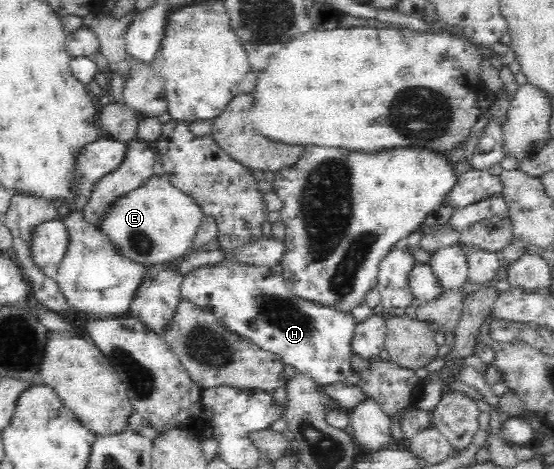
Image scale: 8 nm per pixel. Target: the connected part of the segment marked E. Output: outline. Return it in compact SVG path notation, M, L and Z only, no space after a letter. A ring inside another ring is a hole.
M153 175L143 186L115 203L104 220L102 233L117 244L119 252L127 258L141 264L160 264L191 251L203 216L203 209L194 198L164 176Z

